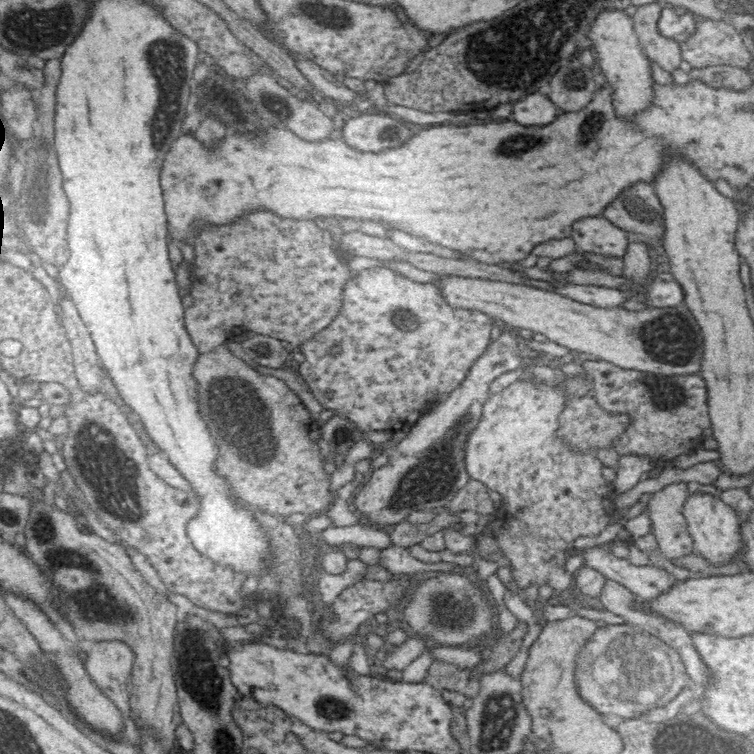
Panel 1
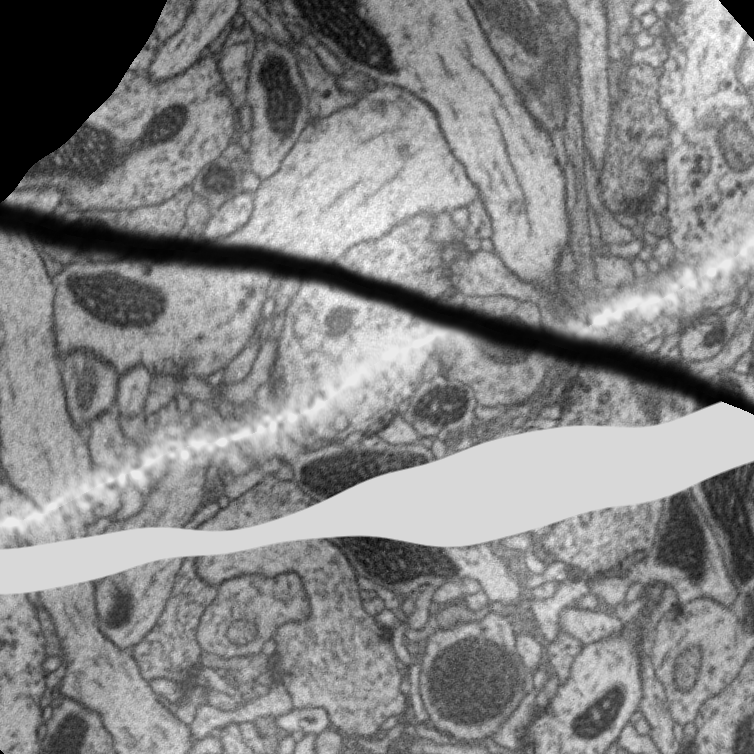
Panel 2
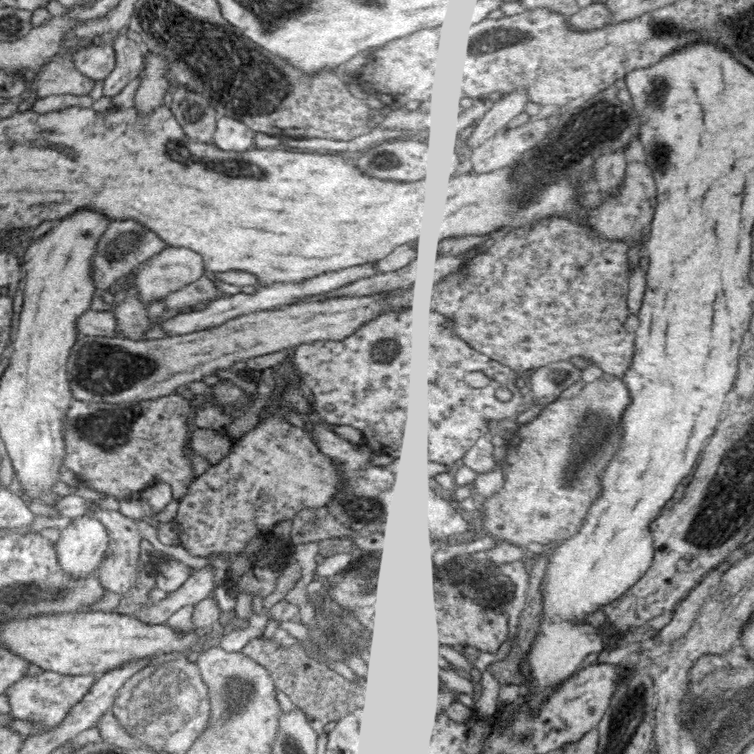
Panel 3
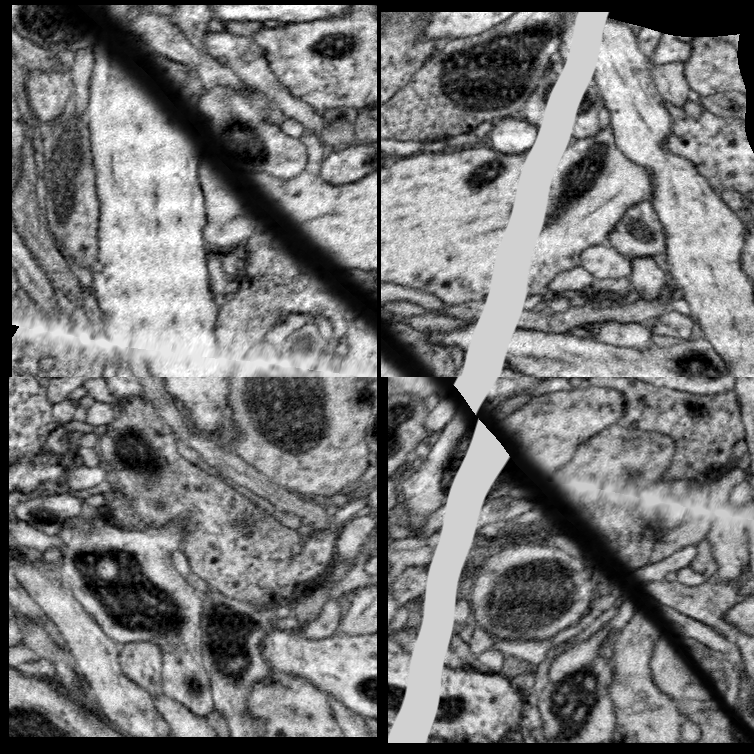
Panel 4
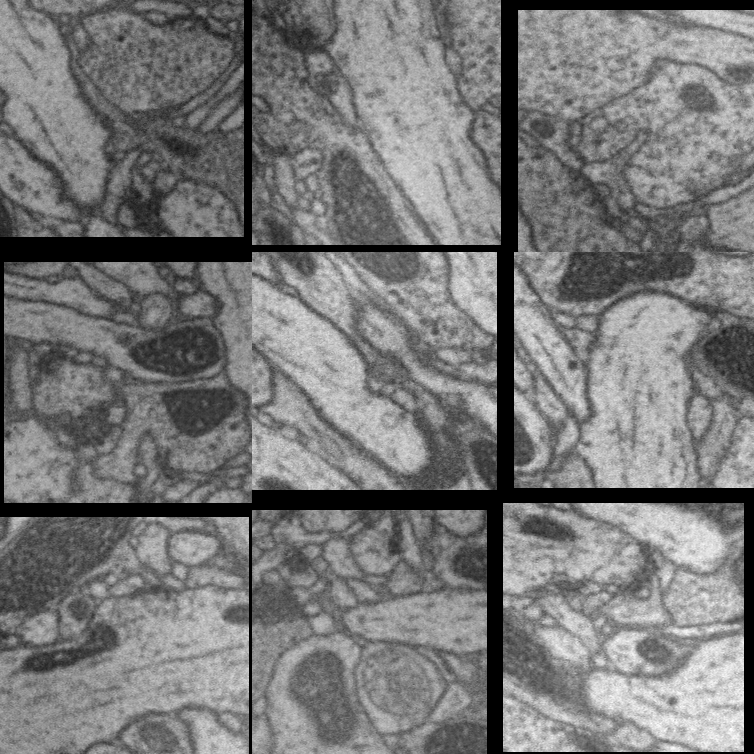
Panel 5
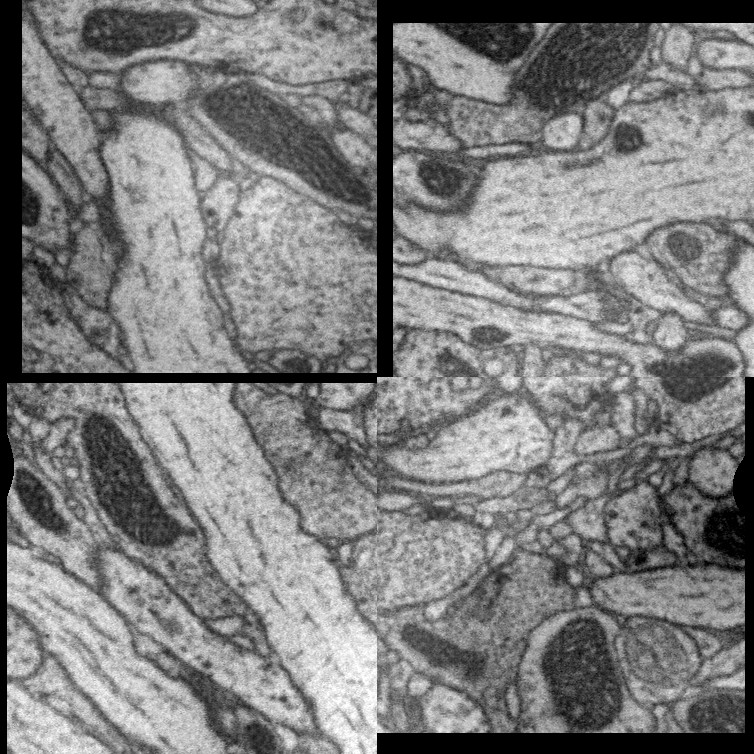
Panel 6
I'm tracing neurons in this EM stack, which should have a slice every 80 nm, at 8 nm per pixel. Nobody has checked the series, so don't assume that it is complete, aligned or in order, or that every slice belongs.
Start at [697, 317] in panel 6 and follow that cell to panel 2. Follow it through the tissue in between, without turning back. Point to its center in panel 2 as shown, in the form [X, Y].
[131, 392]

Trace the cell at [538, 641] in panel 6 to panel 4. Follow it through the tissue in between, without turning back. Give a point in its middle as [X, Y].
[647, 721]

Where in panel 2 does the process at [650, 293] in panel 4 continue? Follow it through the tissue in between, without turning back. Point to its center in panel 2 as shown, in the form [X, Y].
[105, 441]

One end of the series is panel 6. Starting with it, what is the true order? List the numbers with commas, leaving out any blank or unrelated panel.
6, 5, 3, 1, 4, 2

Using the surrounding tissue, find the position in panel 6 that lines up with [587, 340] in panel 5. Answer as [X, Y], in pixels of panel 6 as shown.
[96, 100]

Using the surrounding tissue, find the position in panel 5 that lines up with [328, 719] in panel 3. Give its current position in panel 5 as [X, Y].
[229, 185]

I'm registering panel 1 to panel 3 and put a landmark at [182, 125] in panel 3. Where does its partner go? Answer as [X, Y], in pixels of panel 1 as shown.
[588, 96]

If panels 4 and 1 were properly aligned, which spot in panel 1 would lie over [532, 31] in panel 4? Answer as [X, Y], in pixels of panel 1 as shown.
[552, 11]

